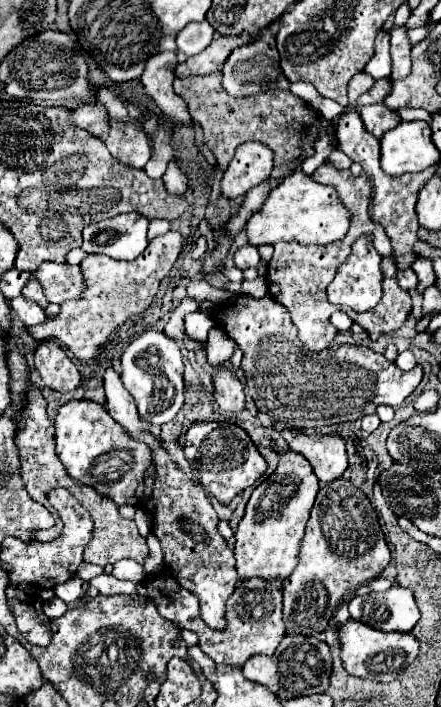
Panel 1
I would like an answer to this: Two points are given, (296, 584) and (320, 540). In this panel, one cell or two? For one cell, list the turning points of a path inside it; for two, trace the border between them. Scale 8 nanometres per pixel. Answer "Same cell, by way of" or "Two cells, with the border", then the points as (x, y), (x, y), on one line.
Same cell, by way of (312, 564)

